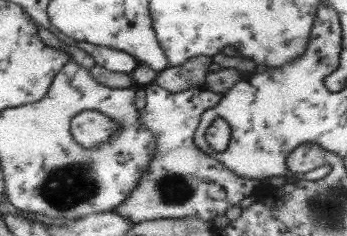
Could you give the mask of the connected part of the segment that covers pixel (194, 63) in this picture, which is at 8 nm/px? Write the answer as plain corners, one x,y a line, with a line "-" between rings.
209,55
192,57
181,66
168,66
161,70
154,82
160,88
173,93
199,87
205,83
211,63
213,58

